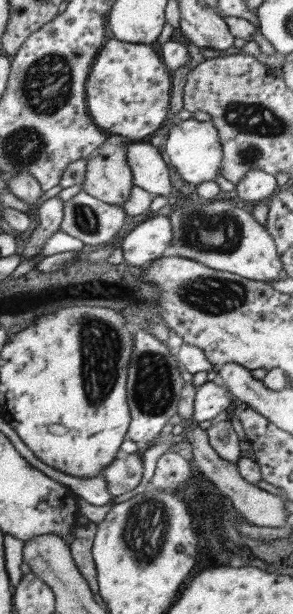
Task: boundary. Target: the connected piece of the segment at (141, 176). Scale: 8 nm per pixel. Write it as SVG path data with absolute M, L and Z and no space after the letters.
M128 141L124 150L133 185L145 189L153 196L170 195L172 184L168 178L168 165L159 148Z

